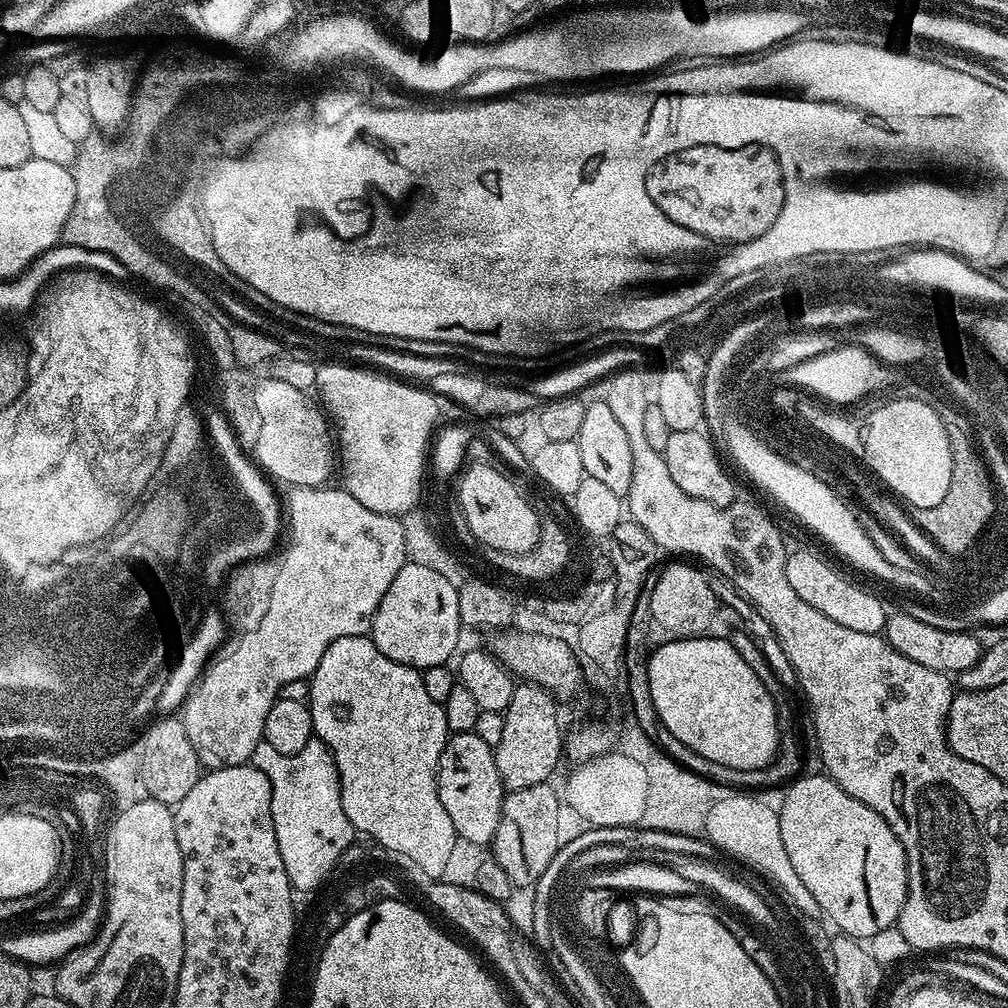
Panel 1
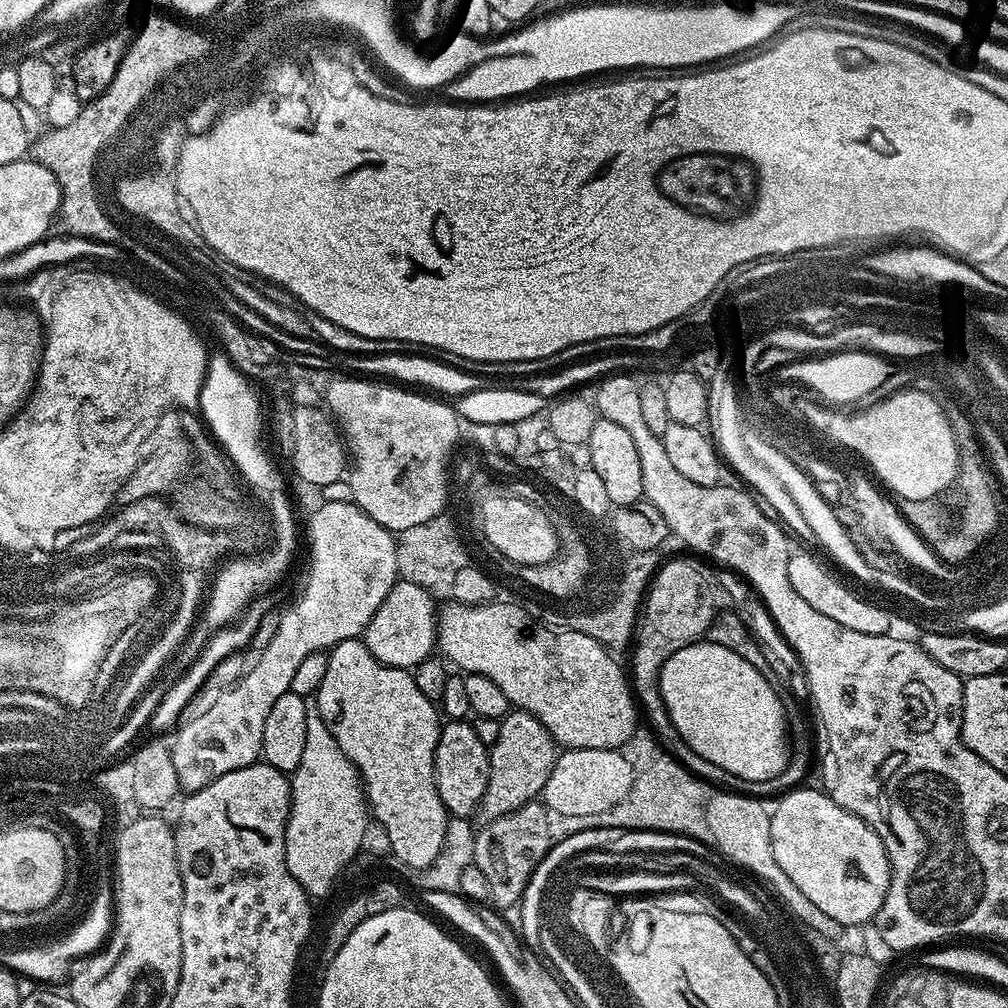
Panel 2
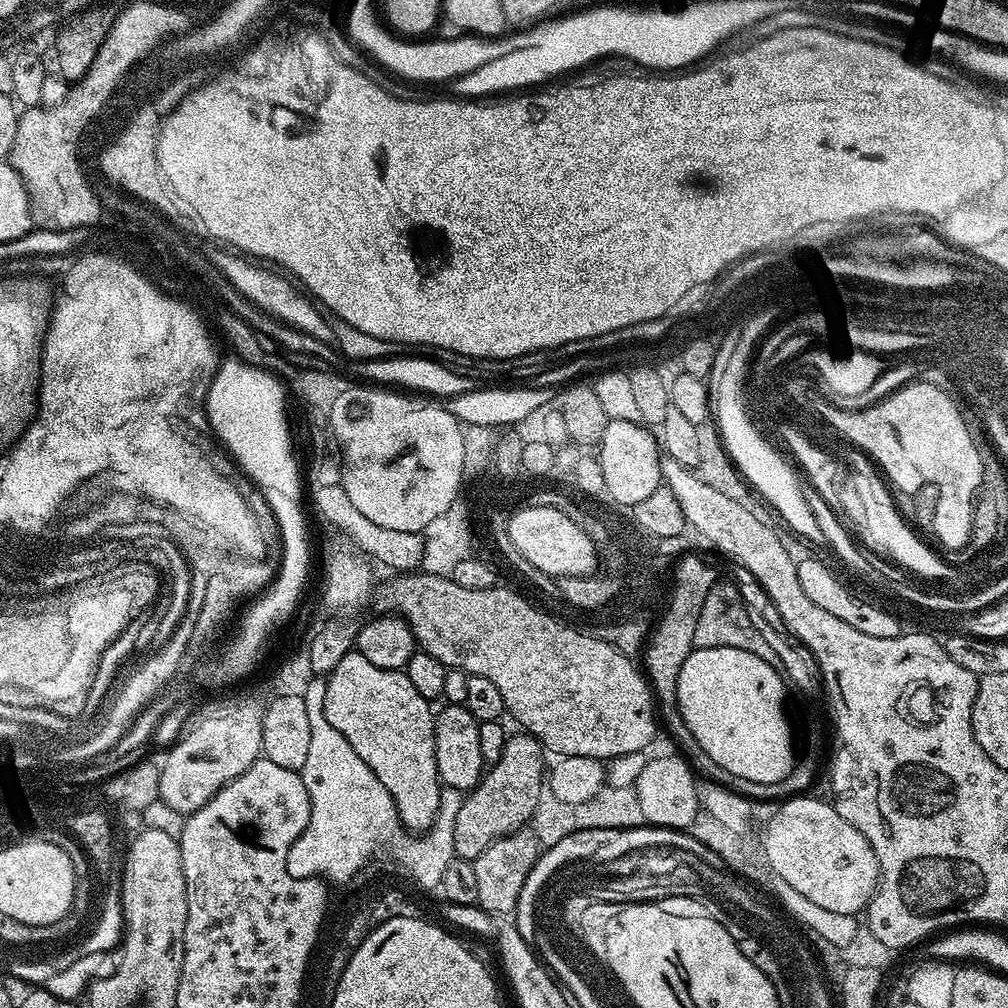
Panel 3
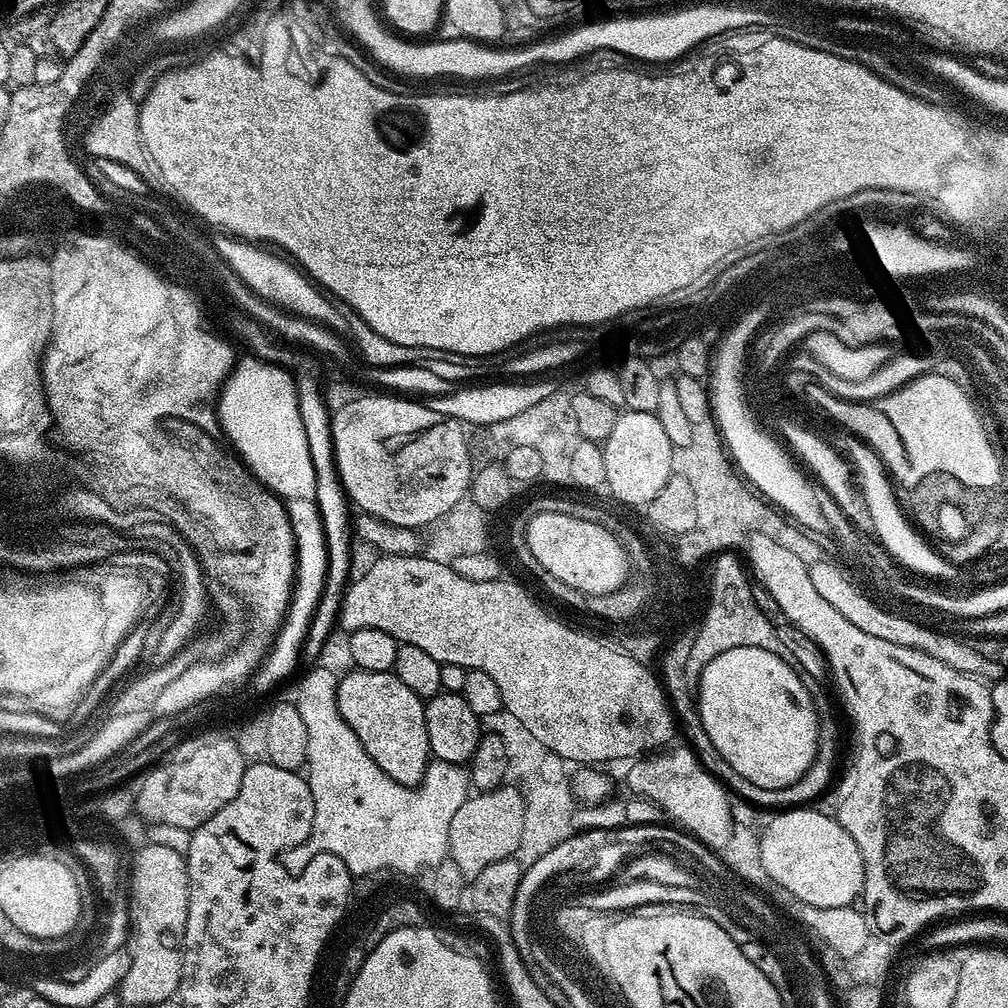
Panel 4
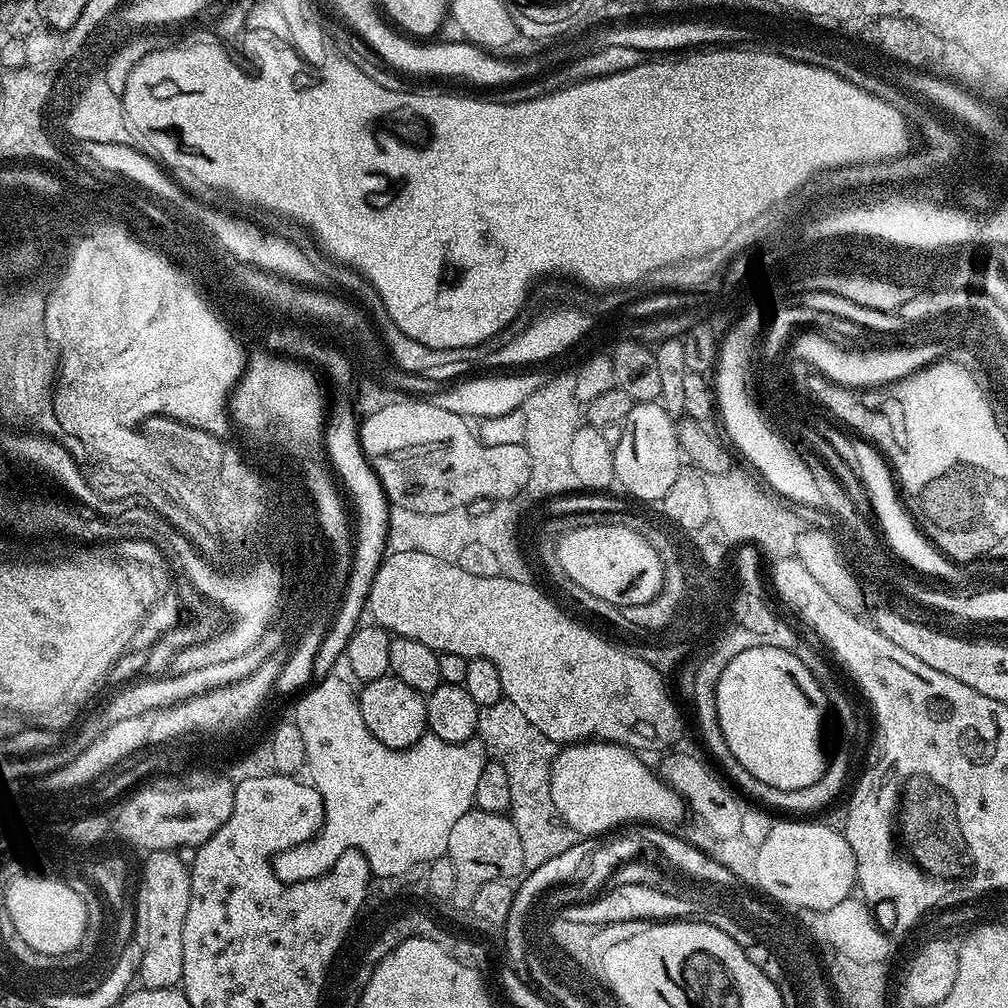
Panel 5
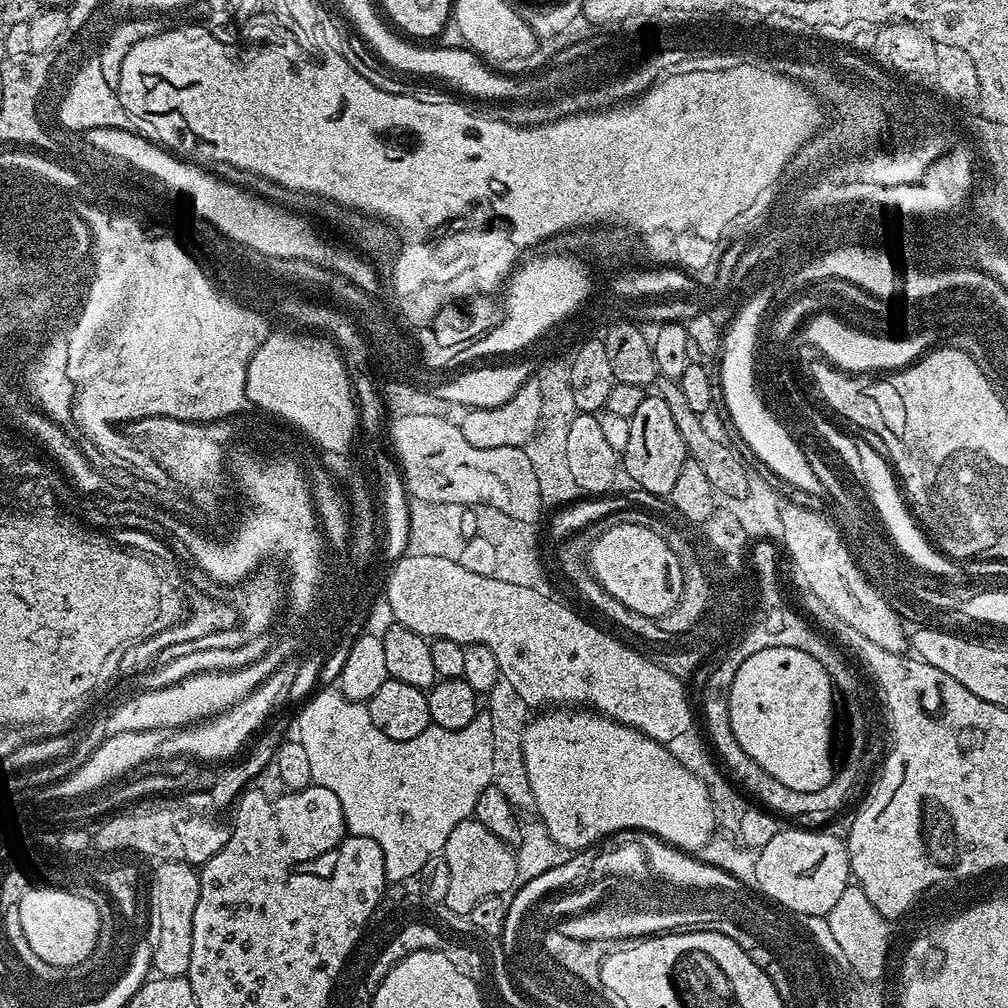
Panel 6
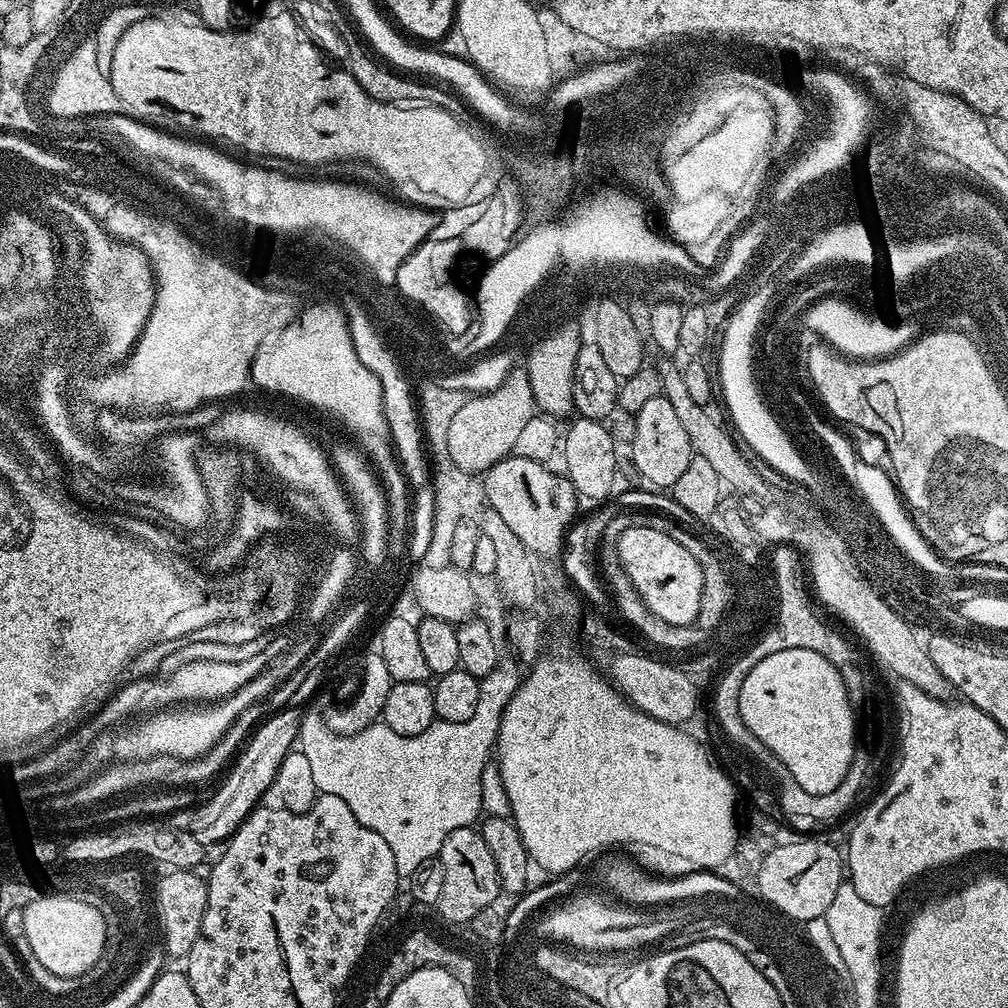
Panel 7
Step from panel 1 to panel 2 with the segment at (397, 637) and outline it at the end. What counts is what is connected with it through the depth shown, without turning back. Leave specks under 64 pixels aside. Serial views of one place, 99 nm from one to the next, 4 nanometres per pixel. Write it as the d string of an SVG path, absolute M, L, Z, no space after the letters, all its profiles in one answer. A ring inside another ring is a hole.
M397 579L395 586L382 598L382 606L370 618L363 634L363 642L386 666L395 668L415 669L417 664L429 659L437 647L436 621L438 619L438 604L435 604L433 593L421 584L412 580ZM433 648L433 652L432 652Z

